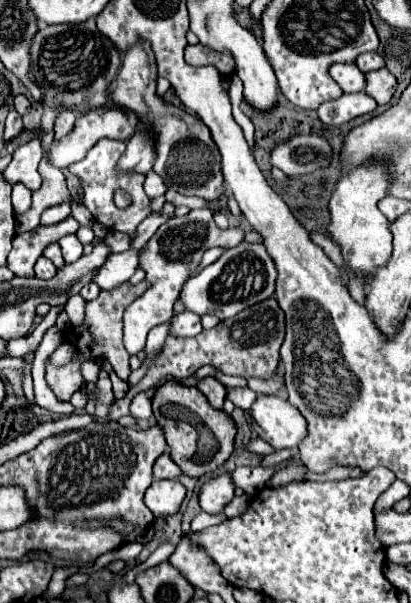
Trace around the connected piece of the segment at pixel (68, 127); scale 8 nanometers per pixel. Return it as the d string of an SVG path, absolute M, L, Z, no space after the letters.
M64 110L62 116L56 118L56 124L54 124L54 132L56 132L56 138L62 138L66 134L70 134L74 130L74 122L76 122L76 116L74 112L70 110Z

